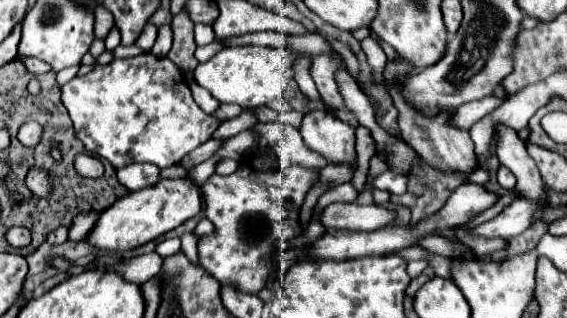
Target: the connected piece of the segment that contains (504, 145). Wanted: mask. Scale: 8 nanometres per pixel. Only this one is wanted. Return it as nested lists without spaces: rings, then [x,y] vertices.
[[[498,124],[494,128],[496,132],[496,158],[502,166],[510,168],[512,174],[518,178],[516,190],[522,192],[526,198],[540,198],[544,194],[540,172],[534,164],[534,160],[526,152],[526,144],[518,138],[516,130]]]

